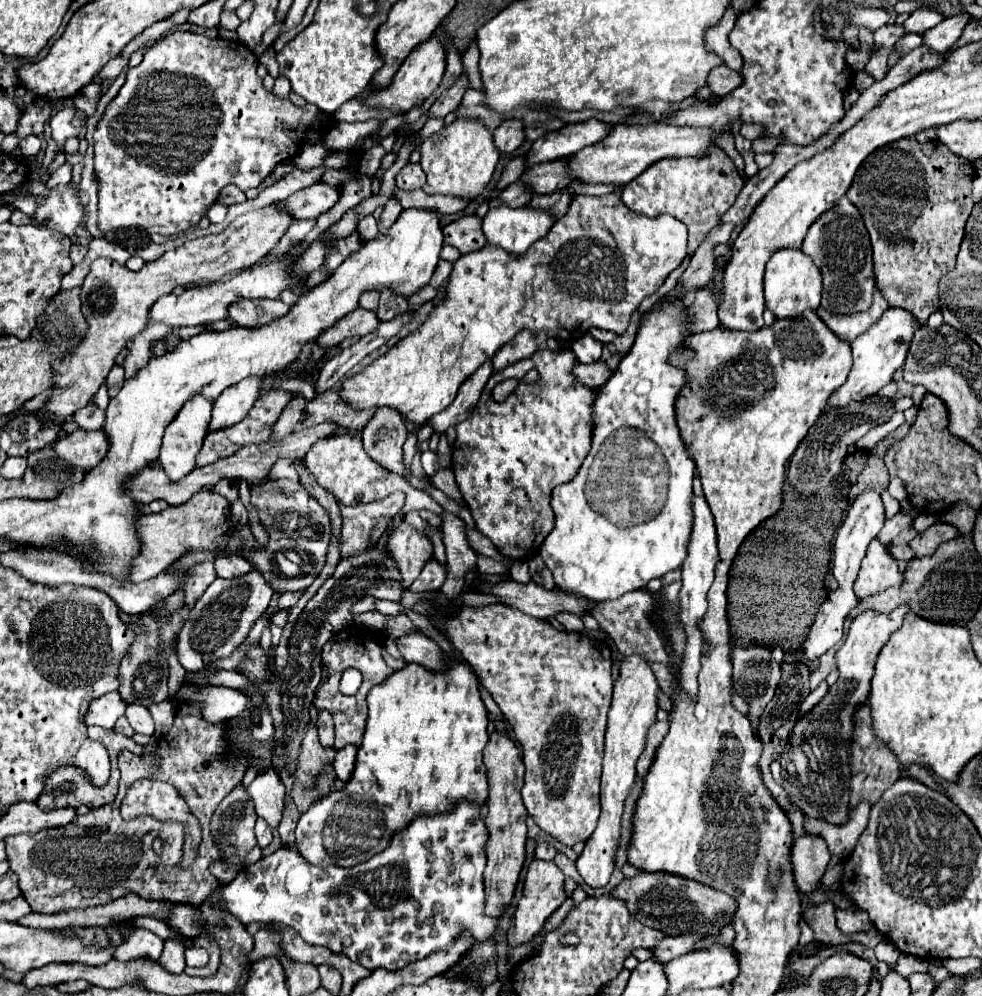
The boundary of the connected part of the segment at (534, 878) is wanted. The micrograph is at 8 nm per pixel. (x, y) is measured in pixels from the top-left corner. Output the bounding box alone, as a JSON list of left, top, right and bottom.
[508,860,566,946]

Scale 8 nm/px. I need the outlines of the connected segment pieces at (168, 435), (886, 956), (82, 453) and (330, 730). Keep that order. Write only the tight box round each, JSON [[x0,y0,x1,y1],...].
[[158,396,212,480],[874,940,900,966],[52,430,108,470],[316,710,334,748]]

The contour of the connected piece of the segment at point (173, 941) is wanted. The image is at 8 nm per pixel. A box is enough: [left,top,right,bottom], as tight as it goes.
[158,928,188,974]

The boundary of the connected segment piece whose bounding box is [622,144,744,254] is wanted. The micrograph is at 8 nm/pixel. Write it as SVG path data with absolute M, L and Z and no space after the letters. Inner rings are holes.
M710 144L708 152L704 156L662 158L662 160L650 164L640 176L636 176L630 184L626 184L622 188L622 200L630 210L634 210L638 214L656 216L656 212L666 212L666 214L682 220L688 226L688 234L690 234L688 236L688 252L694 254L694 250L704 242L708 232L720 222L722 214L734 204L734 200L742 188L744 188L744 178L740 178L734 162L726 156L726 152L722 148L718 148L716 144Z

